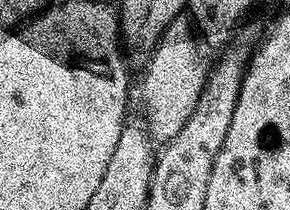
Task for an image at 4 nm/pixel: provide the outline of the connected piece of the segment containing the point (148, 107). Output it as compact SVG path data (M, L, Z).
M181 18L170 22L170 26L156 43L156 49L147 57L148 69L144 72L144 81L140 84L140 108L142 119L149 136L160 142L167 142L186 126L186 118L194 110L208 80L209 65L204 65L200 57L200 48L192 37L192 28Z

